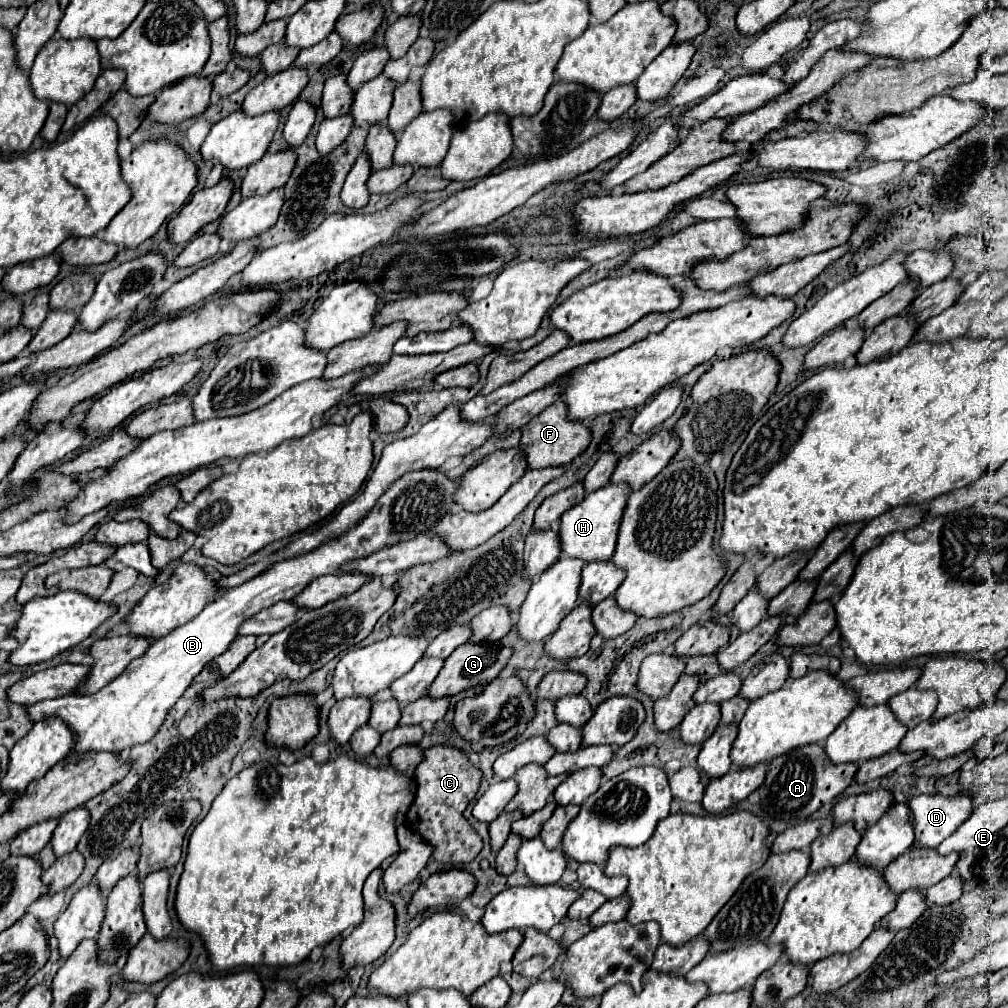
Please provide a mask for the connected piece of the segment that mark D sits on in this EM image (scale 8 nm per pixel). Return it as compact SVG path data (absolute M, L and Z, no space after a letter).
M920 794L908 804L914 814L914 844L928 848L936 848L972 814L972 798L964 794Z

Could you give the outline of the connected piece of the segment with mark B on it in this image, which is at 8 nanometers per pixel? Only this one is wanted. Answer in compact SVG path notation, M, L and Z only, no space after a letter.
M416 470L404 474L404 478L396 480L392 488L378 500L376 508L372 508L372 512L346 536L330 540L316 552L296 556L296 560L282 560L276 564L276 568L264 572L264 576L256 576L256 580L214 598L196 618L178 626L168 636L152 642L144 656L132 660L118 678L108 682L96 694L72 694L36 702L26 706L28 718L37 722L50 714L60 716L78 732L74 752L124 752L130 746L152 740L156 728L160 728L164 722L168 708L176 704L176 700L190 686L192 678L204 668L204 664L220 656L236 638L240 620L246 620L248 616L260 612L260 608L268 608L280 600L292 600L292 596L296 596L296 592L300 592L300 588L304 588L304 584L316 576L338 574L336 568L340 568L344 560L352 560L352 556L364 556L364 552L376 552L376 548L384 548L384 544L398 544L400 540L412 540L412 536L428 532L428 528L432 528L432 524L436 524L444 512L450 512L456 506L452 500L454 490L456 482L438 470Z

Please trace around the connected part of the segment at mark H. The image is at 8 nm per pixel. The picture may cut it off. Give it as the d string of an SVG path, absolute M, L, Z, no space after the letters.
M610 482L596 492L588 494L580 504L572 506L568 512L560 518L560 542L562 542L562 554L568 558L582 558L586 562L592 560L610 560L616 548L618 528L622 522L622 514L628 502L632 488L626 482Z

